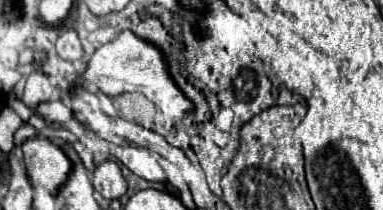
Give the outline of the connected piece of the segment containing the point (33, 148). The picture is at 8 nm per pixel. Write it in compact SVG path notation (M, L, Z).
M29 139L23 143L25 165L37 187L55 191L63 185L67 173L71 171L71 161L65 151L51 145L47 139Z

